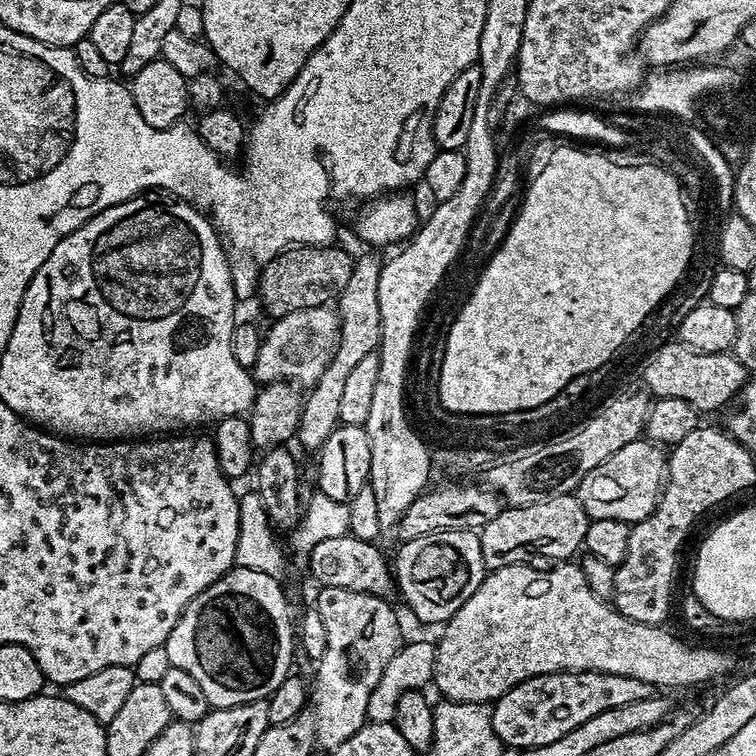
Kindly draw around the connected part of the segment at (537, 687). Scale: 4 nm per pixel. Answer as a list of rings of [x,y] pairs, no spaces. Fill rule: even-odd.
[[[551,672],[526,678],[497,698],[490,708],[492,725],[505,749],[537,748],[558,742],[558,738],[574,730],[574,726],[602,714],[602,710],[630,706],[630,702],[642,702],[653,694],[653,685],[638,678],[615,676],[609,672]]]

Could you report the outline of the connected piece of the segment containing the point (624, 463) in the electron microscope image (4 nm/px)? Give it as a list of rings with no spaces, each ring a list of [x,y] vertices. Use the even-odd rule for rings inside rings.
[[[641,438],[610,454],[602,466],[594,466],[594,470],[582,478],[574,495],[591,519],[618,518],[631,526],[656,509],[665,475],[665,449],[647,438]]]

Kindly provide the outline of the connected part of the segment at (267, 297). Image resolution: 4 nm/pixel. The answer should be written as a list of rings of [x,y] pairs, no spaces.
[[[293,246],[275,256],[260,270],[258,301],[269,312],[269,317],[279,318],[294,310],[323,308],[339,297],[350,279],[354,256],[337,246]]]

